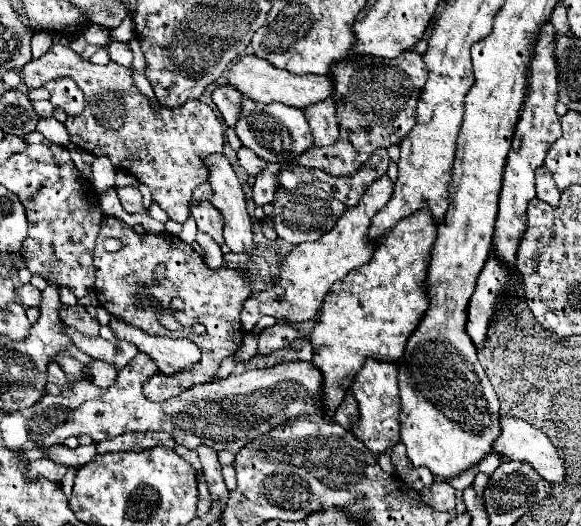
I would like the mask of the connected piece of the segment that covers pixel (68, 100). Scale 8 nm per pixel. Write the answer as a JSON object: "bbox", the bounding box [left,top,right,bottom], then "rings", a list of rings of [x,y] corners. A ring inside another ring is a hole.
{"bbox":[44,78,86,116],"rings":[[[58,78],[44,84],[44,88],[50,92],[50,102],[54,108],[64,108],[70,116],[80,116],[84,112],[86,100],[82,90],[74,84],[70,78]]]}

